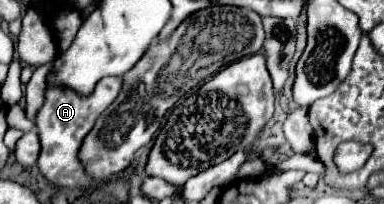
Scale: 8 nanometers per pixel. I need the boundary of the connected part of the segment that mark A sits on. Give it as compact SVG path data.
M120 76L102 78L102 82L96 84L94 92L84 98L70 88L46 84L44 104L36 112L36 118L34 118L38 136L40 136L40 144L42 144L40 158L38 158L38 168L40 168L42 176L46 176L50 182L54 182L58 186L66 186L66 188L74 188L74 186L88 188L90 186L92 178L88 174L84 174L84 168L78 160L78 148L80 148L84 136L92 130L96 118L114 102L114 98L120 94L120 90L122 90Z

